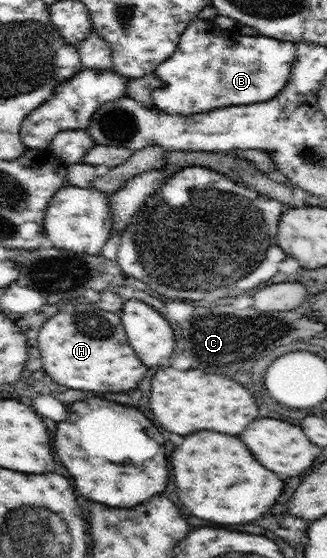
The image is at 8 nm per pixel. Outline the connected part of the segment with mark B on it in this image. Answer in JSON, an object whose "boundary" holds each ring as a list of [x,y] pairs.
{"boundary":[[[196,18],[180,36],[176,51],[153,71],[156,82],[152,90],[154,105],[170,115],[206,113],[232,105],[245,106],[268,101],[278,95],[290,81],[296,61],[296,44],[266,36],[241,35],[236,29],[221,28],[215,20]]]}

